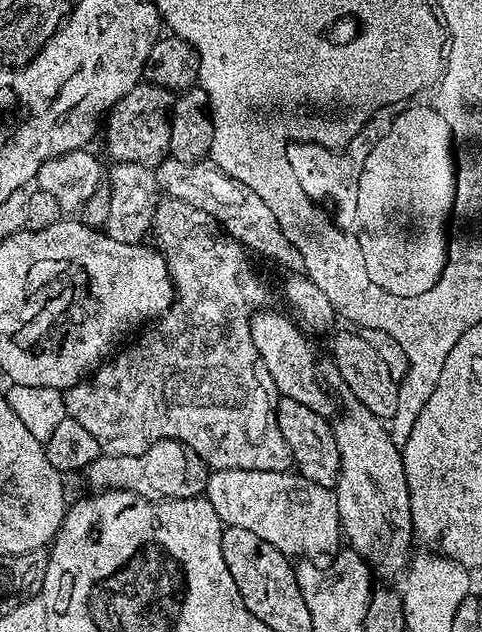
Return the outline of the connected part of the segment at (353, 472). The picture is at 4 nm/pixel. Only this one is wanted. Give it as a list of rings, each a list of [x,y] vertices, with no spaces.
[[[321,361],[318,377],[338,399],[339,410],[341,406],[340,419],[332,422],[332,431],[340,457],[334,493],[343,537],[379,577],[380,574],[384,578],[403,575],[413,553],[414,531],[401,451],[390,440],[388,427],[382,419],[374,416],[374,412],[350,392],[333,362]]]

